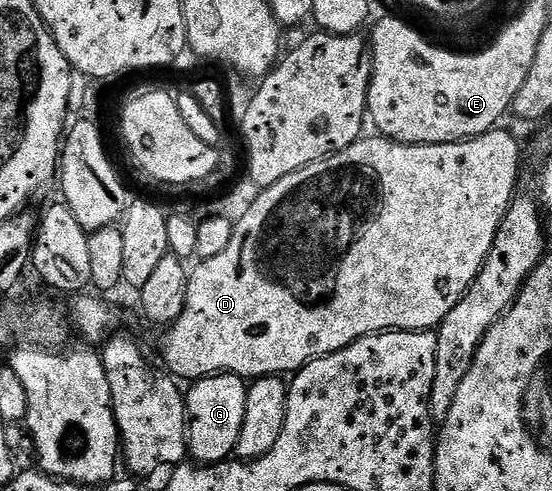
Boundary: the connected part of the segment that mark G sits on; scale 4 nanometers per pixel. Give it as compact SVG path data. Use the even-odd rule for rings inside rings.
M217 372L214 376L203 376L200 380L191 381L190 387L187 389L184 397L184 409L188 415L188 456L198 464L217 464L223 460L229 459L236 451L236 443L238 442L238 434L242 434L242 422L246 418L246 398L248 397L248 384L245 377L235 376L229 372Z

